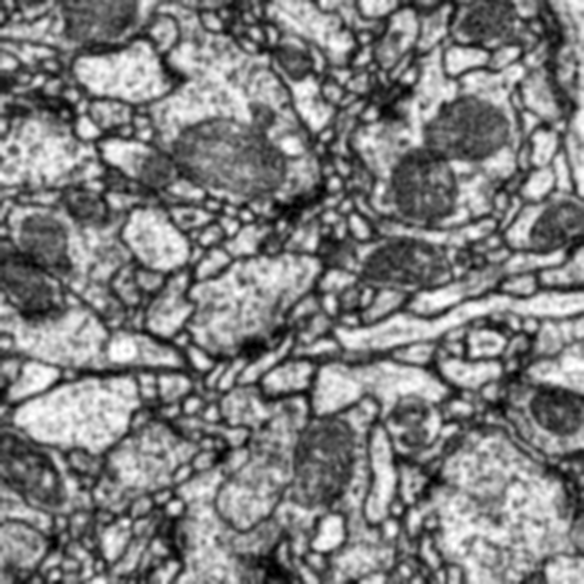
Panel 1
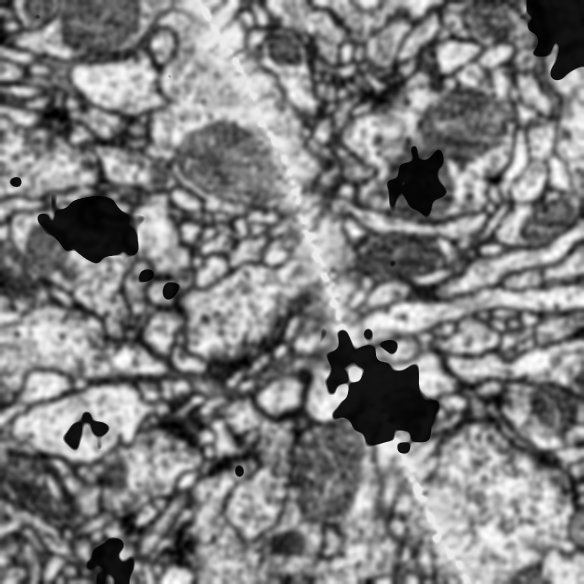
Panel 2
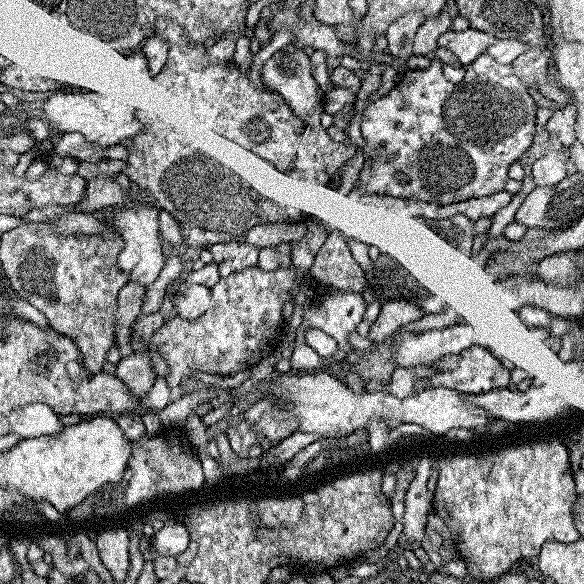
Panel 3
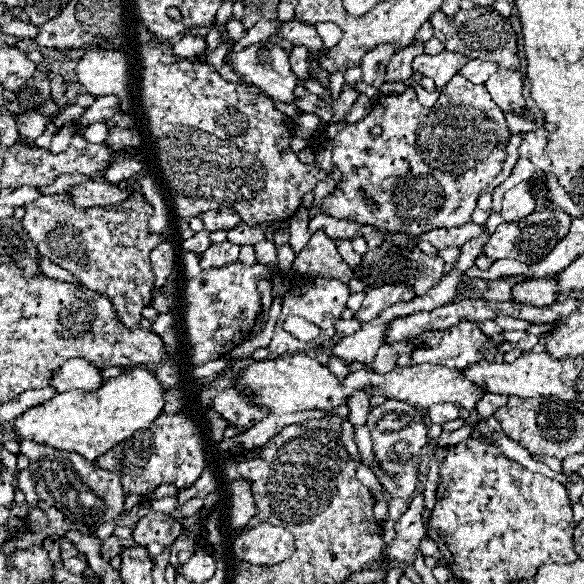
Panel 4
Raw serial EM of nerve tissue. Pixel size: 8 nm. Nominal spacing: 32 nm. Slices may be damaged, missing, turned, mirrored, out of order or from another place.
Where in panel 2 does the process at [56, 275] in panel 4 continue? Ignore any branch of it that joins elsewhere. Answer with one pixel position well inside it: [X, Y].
[60, 295]

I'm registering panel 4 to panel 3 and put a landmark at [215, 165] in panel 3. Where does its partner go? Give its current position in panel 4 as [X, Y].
[200, 138]

